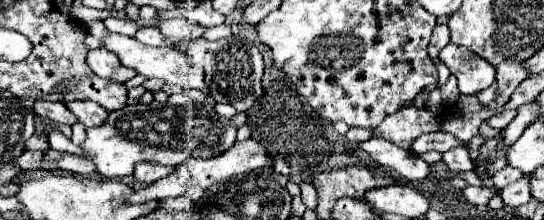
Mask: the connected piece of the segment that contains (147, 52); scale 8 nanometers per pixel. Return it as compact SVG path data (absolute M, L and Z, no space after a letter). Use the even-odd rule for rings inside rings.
M100 20L88 22L86 28L88 28L88 34L92 34L92 36L96 36L96 38L102 38L102 40L104 40L104 46L106 46L108 50L112 50L112 52L120 58L120 62L122 62L124 66L134 68L138 74L142 74L142 76L146 76L146 78L160 78L160 80L164 80L166 84L178 84L178 86L184 88L184 90L196 88L196 90L206 92L206 82L204 82L202 68L192 66L192 62L190 62L180 50L176 50L176 48L152 48L152 46L142 46L142 42L138 42L136 38L110 34Z

